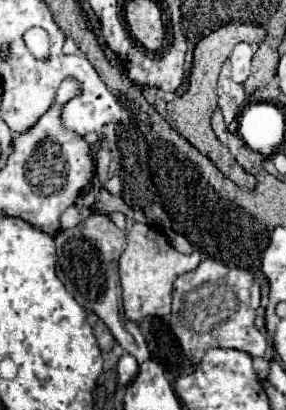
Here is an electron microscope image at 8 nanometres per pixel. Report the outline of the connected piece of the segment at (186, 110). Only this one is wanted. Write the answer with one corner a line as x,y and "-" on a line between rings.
245,23
223,25
217,31
213,31
211,35
203,37
193,51
193,71
191,71
191,77
189,77
189,89
181,97
169,101
169,105
167,105
167,113
169,113
171,125
175,127
175,131
181,137
185,137
195,149
199,149
203,155
207,155
225,177
229,177
235,185
239,185
243,189
255,189
255,177
245,173
237,165
237,161
233,159
229,149
215,137
215,133
211,129
211,115
217,109
217,91
215,91
217,89
217,77
219,77
221,65
225,63
225,59
229,57
233,47
237,43
243,43
243,41
251,43
251,45
259,45
259,43
263,43
263,39
265,39
263,27
245,25

